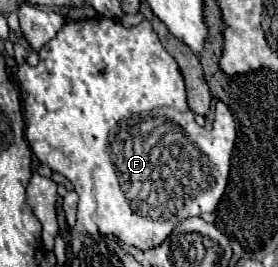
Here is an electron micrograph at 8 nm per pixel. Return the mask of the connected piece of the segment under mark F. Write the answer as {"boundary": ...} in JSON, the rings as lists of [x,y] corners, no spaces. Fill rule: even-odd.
{"boundary":[[[103,16],[91,18],[91,20],[65,18],[65,24],[55,34],[55,38],[51,38],[39,50],[39,64],[35,68],[31,68],[27,64],[19,66],[17,80],[19,80],[21,88],[27,92],[27,98],[23,102],[23,108],[25,108],[25,138],[31,146],[31,152],[35,154],[35,158],[41,164],[47,164],[53,172],[63,174],[75,186],[75,192],[79,194],[77,226],[75,228],[79,232],[113,234],[129,246],[135,246],[139,250],[149,250],[149,248],[159,246],[181,220],[185,220],[189,216],[199,216],[203,212],[213,212],[217,208],[217,204],[219,204],[219,200],[225,192],[225,186],[227,186],[231,152],[233,152],[235,136],[237,136],[235,134],[235,120],[233,120],[229,108],[223,102],[219,102],[213,130],[207,130],[207,128],[203,128],[195,122],[195,114],[191,112],[191,108],[187,106],[187,100],[185,100],[185,86],[183,86],[183,76],[179,72],[179,66],[173,60],[173,56],[163,48],[163,44],[159,42],[157,34],[153,32],[153,28],[147,20],[143,20],[141,24],[137,24],[133,28],[123,28],[121,22],[115,20],[115,18],[103,18]]]}

